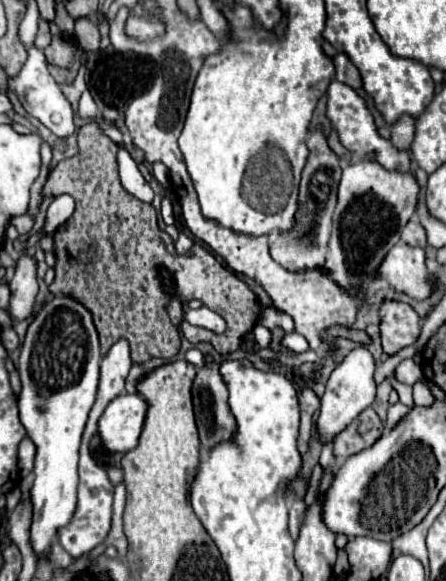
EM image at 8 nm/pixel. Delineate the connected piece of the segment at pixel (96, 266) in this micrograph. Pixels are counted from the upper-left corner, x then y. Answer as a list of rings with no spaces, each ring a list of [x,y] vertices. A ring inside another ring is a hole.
[[[90,121],[82,125],[78,131],[78,155],[72,157],[70,163],[56,165],[42,187],[44,195],[68,193],[76,201],[74,215],[60,227],[60,231],[54,233],[58,263],[56,263],[56,279],[50,285],[52,295],[70,295],[76,301],[82,301],[86,309],[90,309],[94,317],[94,327],[98,329],[102,355],[108,353],[114,341],[118,341],[120,337],[126,337],[130,343],[132,361],[136,363],[144,363],[152,357],[160,357],[160,359],[174,357],[180,349],[180,335],[166,313],[166,301],[174,297],[178,297],[180,301],[200,299],[208,309],[224,317],[228,327],[222,335],[218,335],[216,351],[222,355],[238,351],[242,337],[256,323],[256,307],[260,307],[258,299],[254,303],[254,293],[248,287],[244,289],[244,283],[230,269],[218,263],[216,257],[202,245],[194,245],[186,255],[176,253],[172,237],[158,227],[156,209],[148,203],[138,201],[120,185],[116,153],[118,153],[118,145],[112,143],[106,135],[102,135],[96,121]]]

